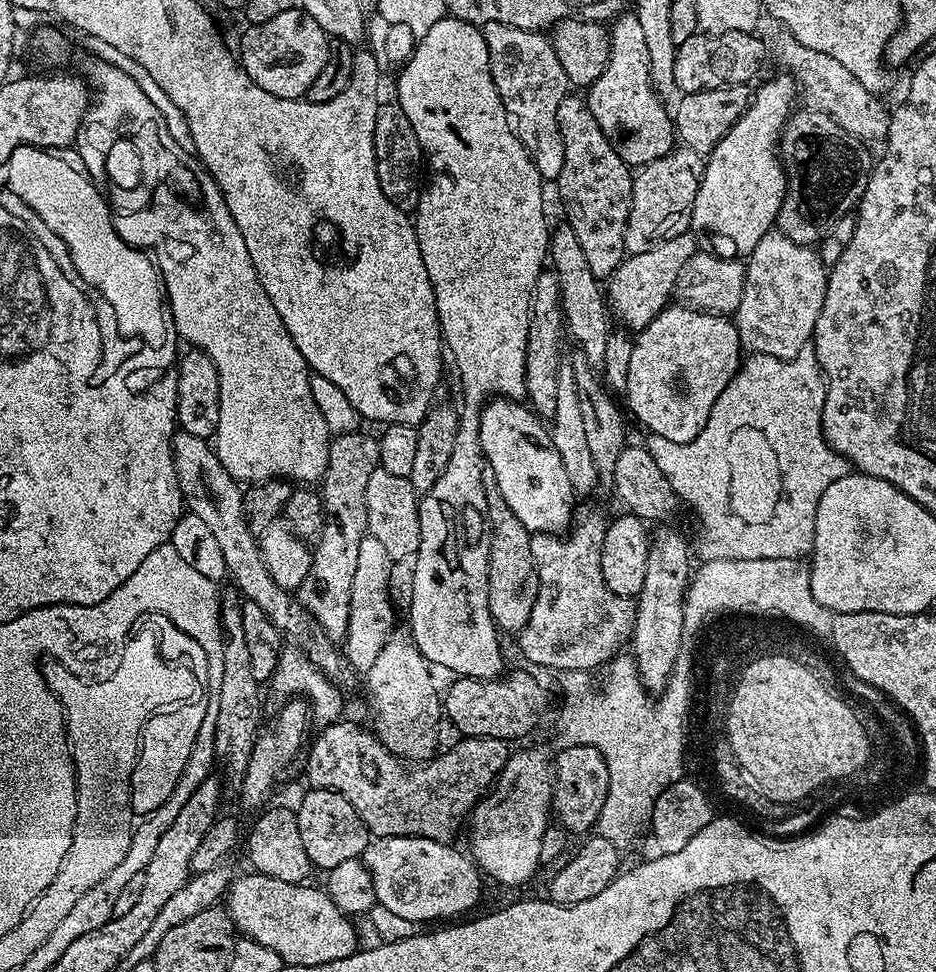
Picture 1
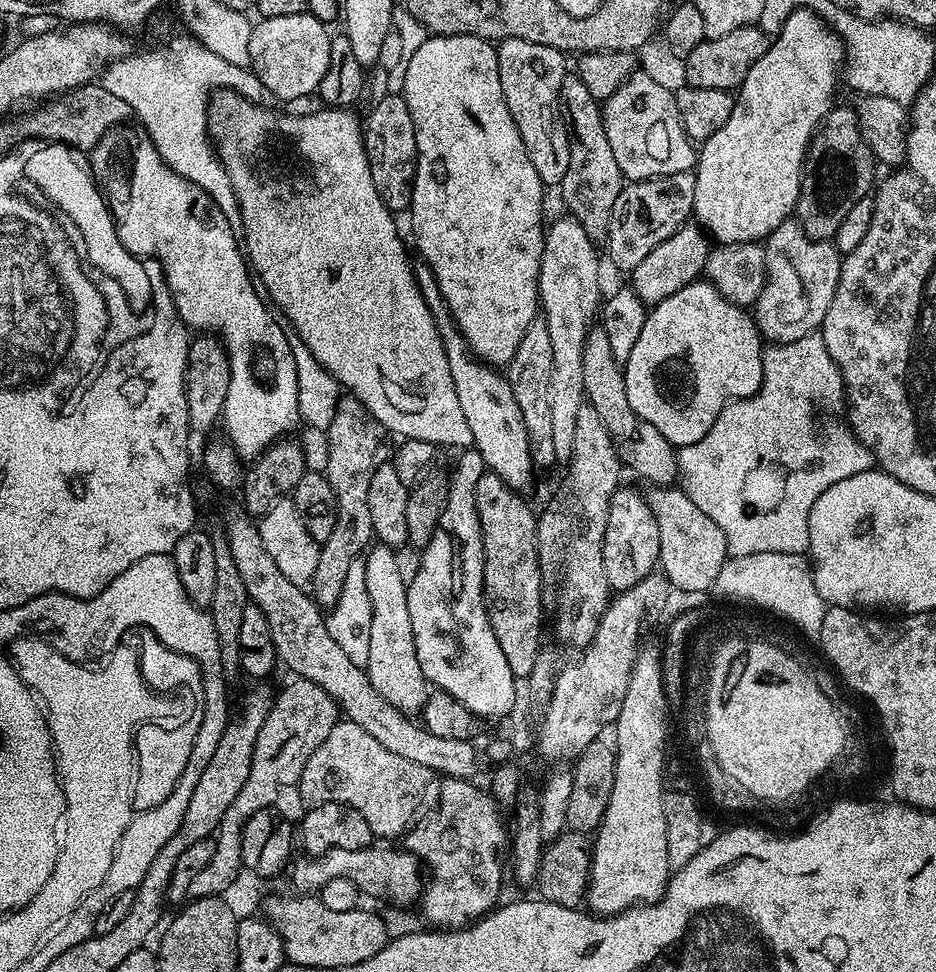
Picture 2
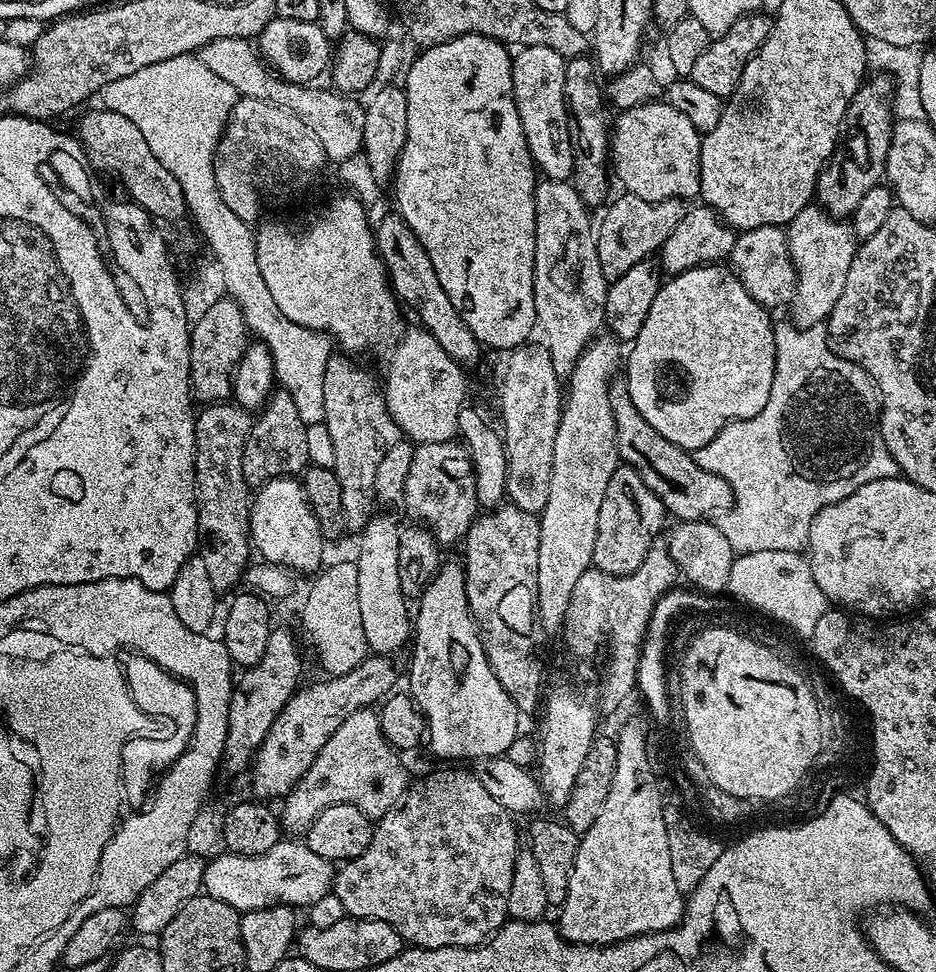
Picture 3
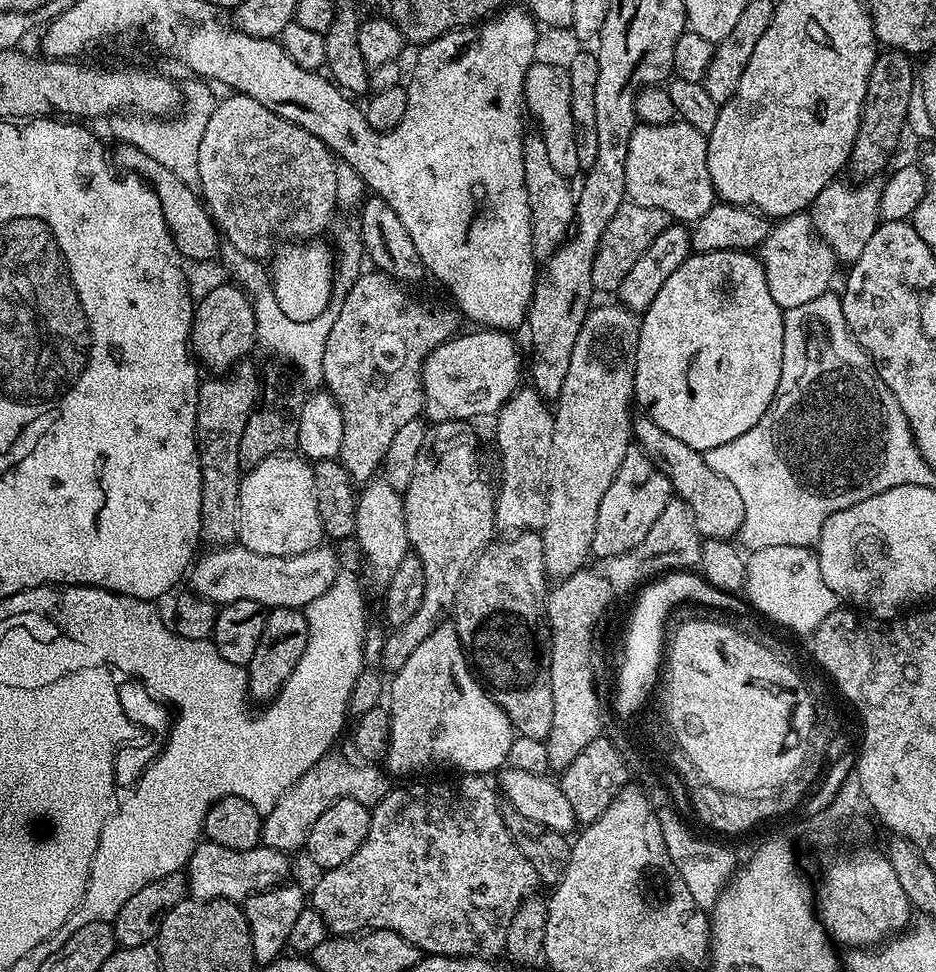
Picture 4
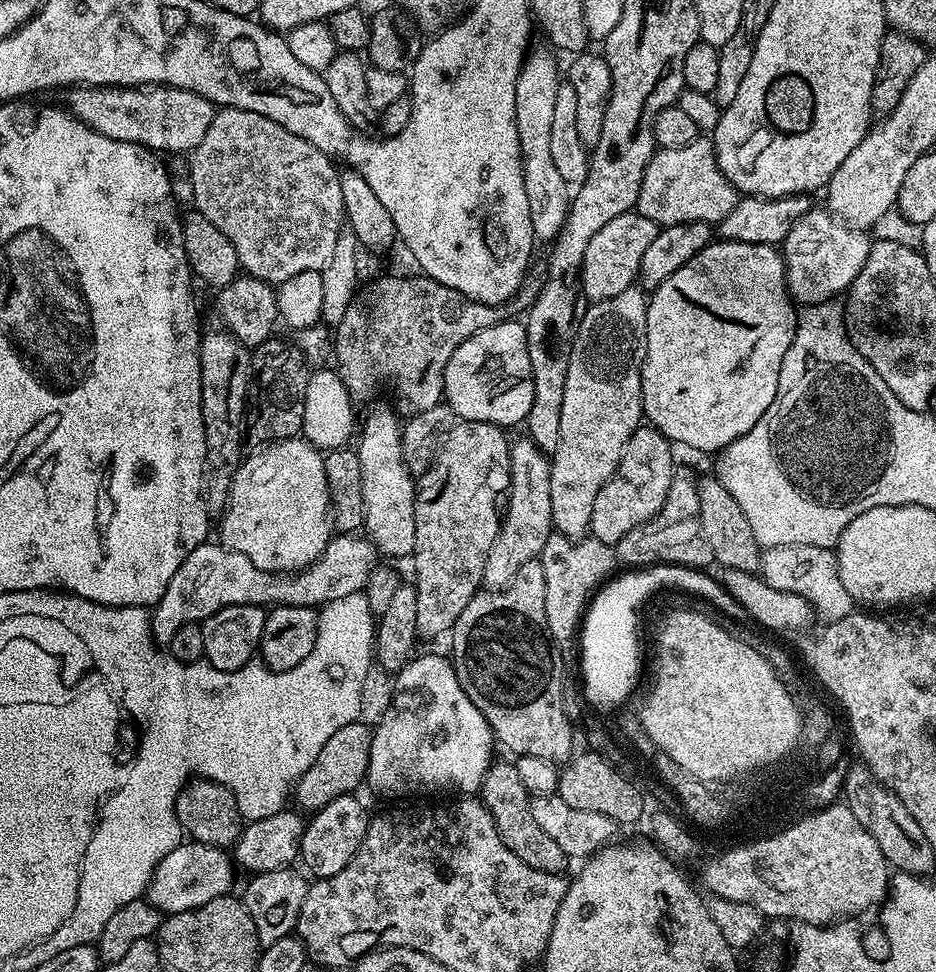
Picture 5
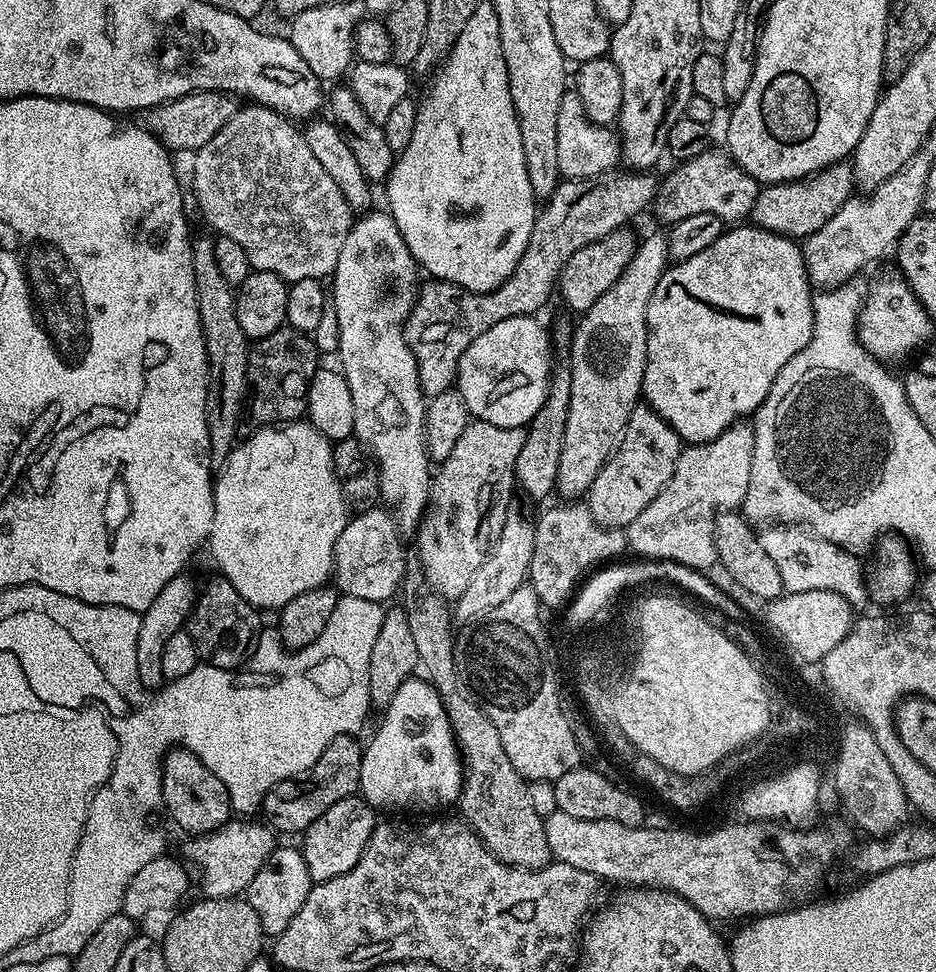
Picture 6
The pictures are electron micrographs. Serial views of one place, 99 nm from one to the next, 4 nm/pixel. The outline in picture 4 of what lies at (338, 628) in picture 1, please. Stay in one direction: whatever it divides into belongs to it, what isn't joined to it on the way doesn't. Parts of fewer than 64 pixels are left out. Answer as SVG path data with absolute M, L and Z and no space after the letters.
M365 271L357 278L346 302L342 302L342 310L338 310L338 318L334 318L330 338L326 338L326 351L322 354L323 387L327 395L338 402L338 410L342 410L342 450L338 459L357 486L369 483L381 471L394 433L423 413L424 383L420 375L426 358L461 331L462 317L455 307L432 304L427 308L404 288L407 287L401 281L393 280L384 272Z

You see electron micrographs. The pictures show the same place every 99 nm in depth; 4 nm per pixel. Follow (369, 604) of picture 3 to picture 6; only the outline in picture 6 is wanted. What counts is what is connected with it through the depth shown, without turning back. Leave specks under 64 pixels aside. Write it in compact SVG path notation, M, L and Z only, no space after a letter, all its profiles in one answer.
M376 211L361 215L346 234L346 242L342 242L338 266L330 277L330 305L338 318L338 368L344 373L350 386L350 398L354 398L352 431L355 439L368 449L372 459L376 461L376 468L380 472L380 500L394 513L401 533L408 534L419 529L420 521L430 503L430 489L434 479L430 468L428 472L430 461L428 449L424 447L426 397L420 389L416 359L404 337L404 321L416 305L418 265L394 218L387 211Z

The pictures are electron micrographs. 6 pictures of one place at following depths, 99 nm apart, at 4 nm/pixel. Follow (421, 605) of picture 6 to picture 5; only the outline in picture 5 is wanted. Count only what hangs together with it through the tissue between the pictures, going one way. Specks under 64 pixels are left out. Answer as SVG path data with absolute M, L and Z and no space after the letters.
M493 763L484 775L478 796L492 811L502 842L506 842L506 846L510 846L510 850L518 854L522 862L526 862L526 866L534 866L534 870L542 870L546 874L561 874L565 871L564 867L570 864L570 858L558 847L558 842L554 842L554 838L550 838L550 834L546 834L546 830L534 822L530 793L518 776L515 763Z

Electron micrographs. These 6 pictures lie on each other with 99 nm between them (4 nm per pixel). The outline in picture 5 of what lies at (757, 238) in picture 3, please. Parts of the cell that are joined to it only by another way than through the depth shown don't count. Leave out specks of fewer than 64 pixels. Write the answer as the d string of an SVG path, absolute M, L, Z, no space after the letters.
M809 207L808 213L794 222L782 245L788 295L800 306L823 304L825 300L847 293L873 245L867 231L849 228L831 212L820 208Z

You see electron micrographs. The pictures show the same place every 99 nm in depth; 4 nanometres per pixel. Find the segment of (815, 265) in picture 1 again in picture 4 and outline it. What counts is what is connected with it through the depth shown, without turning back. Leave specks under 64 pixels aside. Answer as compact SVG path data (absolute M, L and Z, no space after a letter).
M868 178L863 182L852 182L856 184L840 184L833 182L814 198L810 209L812 226L832 247L836 254L837 261L850 266L862 254L862 249L866 247L866 242L870 242L870 234L880 223L880 184L875 179Z

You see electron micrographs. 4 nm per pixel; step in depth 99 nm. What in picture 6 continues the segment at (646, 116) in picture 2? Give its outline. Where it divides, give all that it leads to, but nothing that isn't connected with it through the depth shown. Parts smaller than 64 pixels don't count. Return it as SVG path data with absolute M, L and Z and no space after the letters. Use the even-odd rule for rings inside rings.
M709 150L698 154L698 158L677 163L676 169L669 174L658 188L654 209L668 226L678 223L682 218L694 214L714 214L725 222L740 222L751 217L754 200L758 198L761 185L756 183L742 166L732 161L727 151ZM732 220L732 221L731 221Z

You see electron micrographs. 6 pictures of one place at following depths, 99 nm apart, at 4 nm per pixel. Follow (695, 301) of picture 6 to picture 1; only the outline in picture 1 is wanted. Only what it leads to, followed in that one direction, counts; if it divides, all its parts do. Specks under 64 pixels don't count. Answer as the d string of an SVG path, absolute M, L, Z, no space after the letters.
M669 306L660 311L646 327L635 333L630 350L630 378L628 379L628 408L645 424L651 435L670 438L670 442L685 444L694 438L710 418L714 402L734 378L742 363L742 349L738 330L729 317L701 312L698 308Z

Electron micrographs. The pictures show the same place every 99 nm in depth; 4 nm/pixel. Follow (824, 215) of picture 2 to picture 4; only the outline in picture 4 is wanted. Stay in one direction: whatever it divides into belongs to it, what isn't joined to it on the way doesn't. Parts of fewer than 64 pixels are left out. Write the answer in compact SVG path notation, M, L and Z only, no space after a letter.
M884 50L877 55L870 70L858 134L847 162L850 172L852 168L856 175L853 177L876 178L880 171L883 173L889 167L888 159L895 154L900 144L900 135L905 135L908 107L918 88L918 72L916 68L912 69L912 60L909 53L895 50Z

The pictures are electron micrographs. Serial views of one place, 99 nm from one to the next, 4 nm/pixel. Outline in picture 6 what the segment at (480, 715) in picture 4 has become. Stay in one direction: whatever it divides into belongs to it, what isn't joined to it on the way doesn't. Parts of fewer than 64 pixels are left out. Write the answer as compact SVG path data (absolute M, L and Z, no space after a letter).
M410 678L406 682L402 682L402 686L398 688L398 694L394 694L394 698L383 709L382 716L384 721L380 724L380 729L372 736L369 744L365 743L362 748L362 774L360 775L359 795L364 797L367 804L374 810L379 810L384 814L396 814L392 812L424 812L427 808L444 808L447 804L455 805L460 799L460 791L464 788L464 761L460 755L460 747L456 744L456 735L452 732L452 723L446 714L446 710L442 706L442 698L438 694L438 690L434 690L432 684L419 678Z

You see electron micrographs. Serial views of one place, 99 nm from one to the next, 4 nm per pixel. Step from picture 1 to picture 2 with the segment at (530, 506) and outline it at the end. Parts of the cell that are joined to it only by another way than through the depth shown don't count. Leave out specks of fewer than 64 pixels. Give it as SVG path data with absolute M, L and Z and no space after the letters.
M423 262L417 263L414 271L418 290L442 338L442 346L446 350L446 362L450 362L450 378L454 378L454 394L458 394L458 406L462 406L466 426L470 426L472 443L477 454L484 460L487 471L498 474L498 478L502 478L502 482L506 482L512 488L524 490L532 480L534 465L526 424L522 422L522 412L518 410L518 402L514 402L514 390L507 375L480 361L470 350L466 338L458 330L442 298L442 290L438 290L438 282L428 265Z

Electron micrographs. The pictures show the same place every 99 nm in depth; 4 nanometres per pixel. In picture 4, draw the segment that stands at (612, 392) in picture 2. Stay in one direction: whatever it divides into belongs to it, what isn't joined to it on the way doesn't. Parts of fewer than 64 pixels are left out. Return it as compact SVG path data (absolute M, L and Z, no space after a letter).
M640 414L633 419L632 435L638 447L652 459L654 466L658 466L662 474L666 474L673 493L684 500L686 506L690 506L696 529L705 541L731 541L739 537L740 527L744 525L744 503L737 484L710 470L697 449L686 446L686 442L674 438L674 434L666 434L666 430L662 430L662 426L658 426L658 422L654 422L649 416Z

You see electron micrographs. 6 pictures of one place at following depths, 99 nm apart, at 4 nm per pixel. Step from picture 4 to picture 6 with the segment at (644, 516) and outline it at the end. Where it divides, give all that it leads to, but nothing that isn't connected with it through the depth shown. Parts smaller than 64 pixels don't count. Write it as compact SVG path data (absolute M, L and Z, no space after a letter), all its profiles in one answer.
M647 403L637 404L626 422L620 443L602 470L598 470L598 478L594 478L588 487L586 503L594 522L607 528L627 529L628 524L658 498L666 482L670 482L670 474L674 474L681 451L680 435Z

